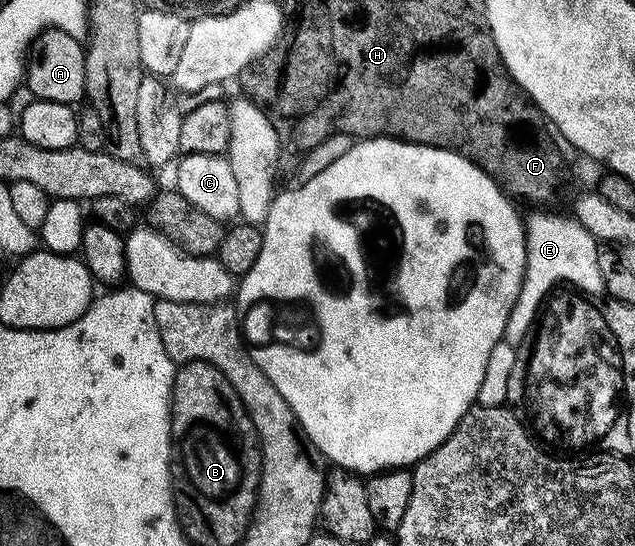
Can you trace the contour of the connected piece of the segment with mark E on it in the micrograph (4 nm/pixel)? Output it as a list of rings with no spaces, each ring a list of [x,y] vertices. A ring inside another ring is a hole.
[[[545,211],[533,212],[537,213],[524,218],[527,263],[525,264],[523,287],[519,291],[519,299],[515,299],[515,307],[511,307],[509,312],[503,338],[507,343],[518,347],[524,346],[525,336],[527,336],[526,341],[530,336],[543,302],[557,287],[553,285],[566,281],[569,284],[566,286],[576,287],[585,295],[601,295],[605,291],[603,275],[599,275],[597,238],[592,237],[572,216],[564,217],[561,213],[541,213]],[[573,285],[578,285],[578,287]]]

